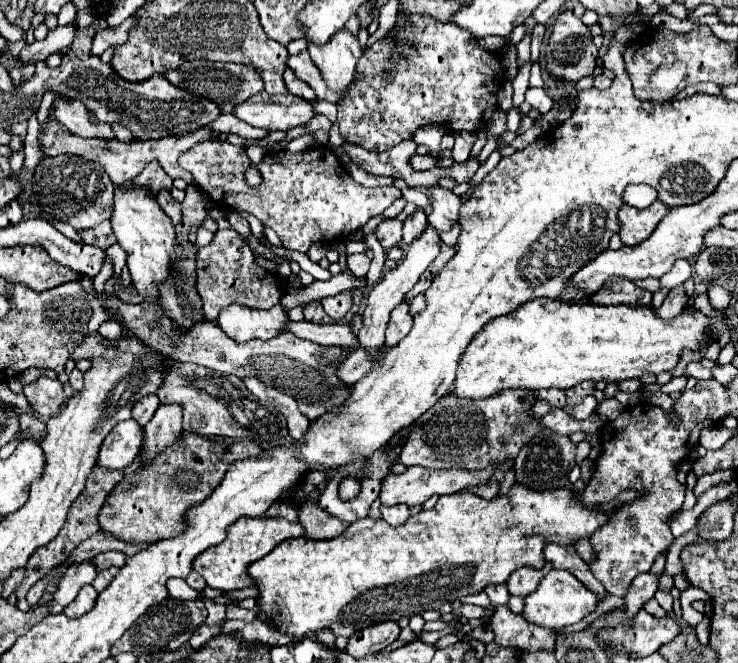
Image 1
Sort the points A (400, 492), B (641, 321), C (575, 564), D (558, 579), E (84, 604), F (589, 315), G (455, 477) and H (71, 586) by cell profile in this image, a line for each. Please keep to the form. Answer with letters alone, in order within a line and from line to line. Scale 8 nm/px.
A G
B F
C
D
E
H

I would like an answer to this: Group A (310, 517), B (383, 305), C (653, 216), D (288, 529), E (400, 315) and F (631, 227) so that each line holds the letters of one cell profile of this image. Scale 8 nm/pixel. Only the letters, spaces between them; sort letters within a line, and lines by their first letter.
A
B
C F
D
E

